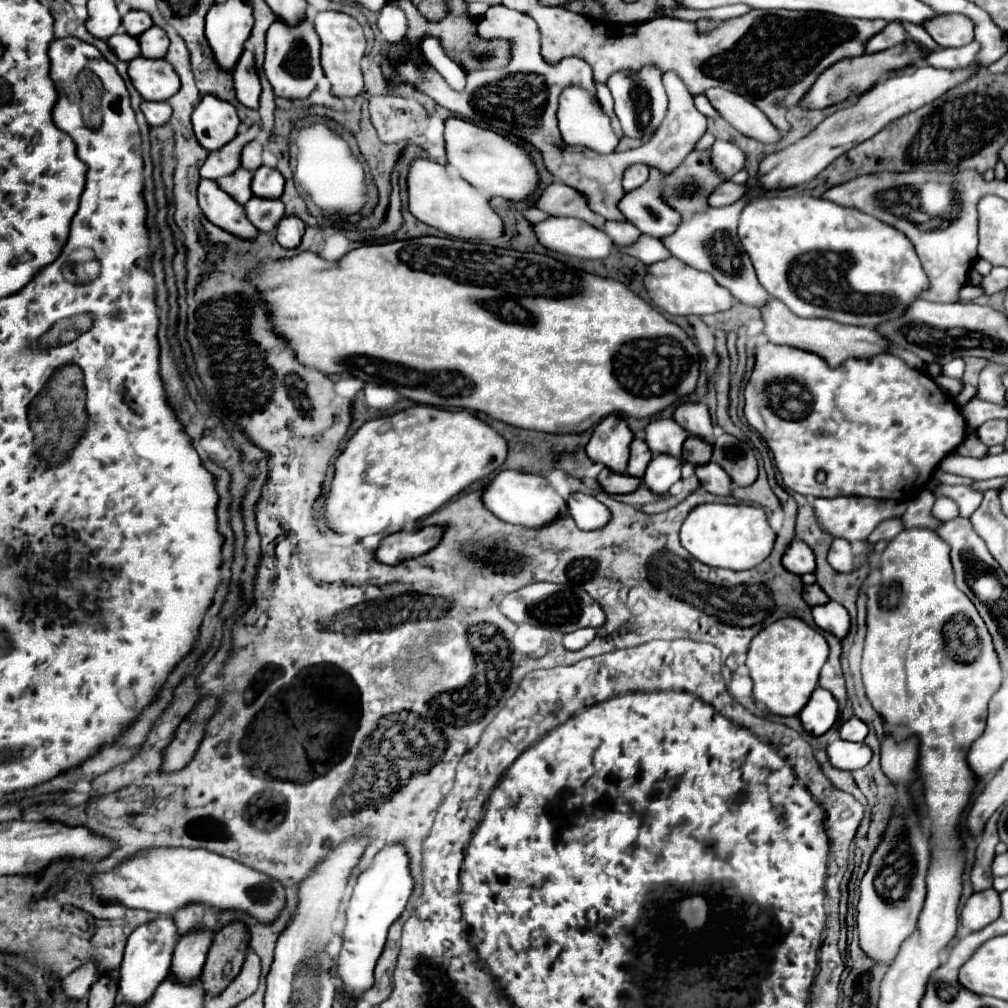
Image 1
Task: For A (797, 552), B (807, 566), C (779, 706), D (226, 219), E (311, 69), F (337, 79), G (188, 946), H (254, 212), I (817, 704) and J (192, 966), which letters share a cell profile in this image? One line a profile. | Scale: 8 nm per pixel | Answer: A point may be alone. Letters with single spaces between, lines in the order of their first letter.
A B
C
D
E
F
G J
H
I

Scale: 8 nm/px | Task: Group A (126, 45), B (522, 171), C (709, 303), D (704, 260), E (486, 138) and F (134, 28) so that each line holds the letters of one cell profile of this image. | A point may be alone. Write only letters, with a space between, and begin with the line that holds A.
A
B E
C
D
F

